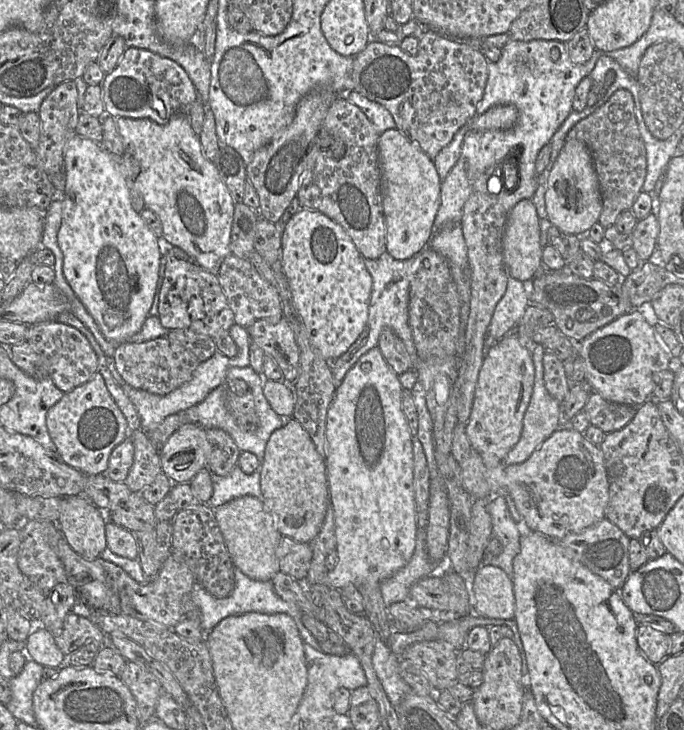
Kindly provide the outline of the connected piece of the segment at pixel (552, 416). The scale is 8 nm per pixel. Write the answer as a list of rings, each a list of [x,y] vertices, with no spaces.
[[[533,343],[529,349],[531,352],[535,377],[533,391],[523,417],[523,426],[520,438],[513,448],[505,456],[504,465],[521,464],[525,462],[536,451],[541,444],[560,427],[560,402],[554,399],[547,391],[543,378],[543,355],[545,353],[542,344]]]

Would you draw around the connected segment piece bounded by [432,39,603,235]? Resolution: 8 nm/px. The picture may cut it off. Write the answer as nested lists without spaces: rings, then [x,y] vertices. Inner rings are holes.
[[[509,39],[501,49],[500,59],[496,62],[488,61],[488,79],[483,97],[476,106],[476,113],[483,114],[496,105],[513,104],[518,109],[519,117],[516,125],[510,130],[474,130],[464,125],[455,133],[450,143],[437,154],[434,163],[442,184],[440,206],[432,226],[432,235],[448,224],[460,224],[464,204],[469,198],[478,177],[484,171],[489,168],[496,168],[498,165],[502,165],[501,169],[503,170],[504,160],[509,162],[510,159],[516,159],[519,184],[515,191],[507,190],[505,194],[500,194],[500,202],[507,210],[511,210],[519,201],[533,197],[539,185],[535,170],[538,153],[544,145],[551,142],[554,133],[571,113],[577,85],[583,78],[590,76],[602,54],[603,52],[596,49],[587,62],[575,64],[569,58],[567,42],[541,39],[525,42]],[[553,48],[560,51],[559,60],[554,62],[550,58],[550,52]]]

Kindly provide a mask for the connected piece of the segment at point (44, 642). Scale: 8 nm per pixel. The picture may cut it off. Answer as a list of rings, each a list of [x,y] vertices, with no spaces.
[[[37,629],[29,634],[25,642],[26,655],[43,667],[60,668],[66,663],[67,657],[58,648],[48,629]]]

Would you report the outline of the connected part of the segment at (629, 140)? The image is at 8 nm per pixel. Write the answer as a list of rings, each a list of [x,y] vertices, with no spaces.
[[[617,90],[599,109],[576,123],[568,132],[566,139],[578,139],[588,148],[598,176],[602,197],[602,211],[598,223],[604,228],[615,225],[618,216],[625,210],[631,210],[638,195],[643,191],[647,174],[647,153],[641,136],[633,95],[629,90]]]

